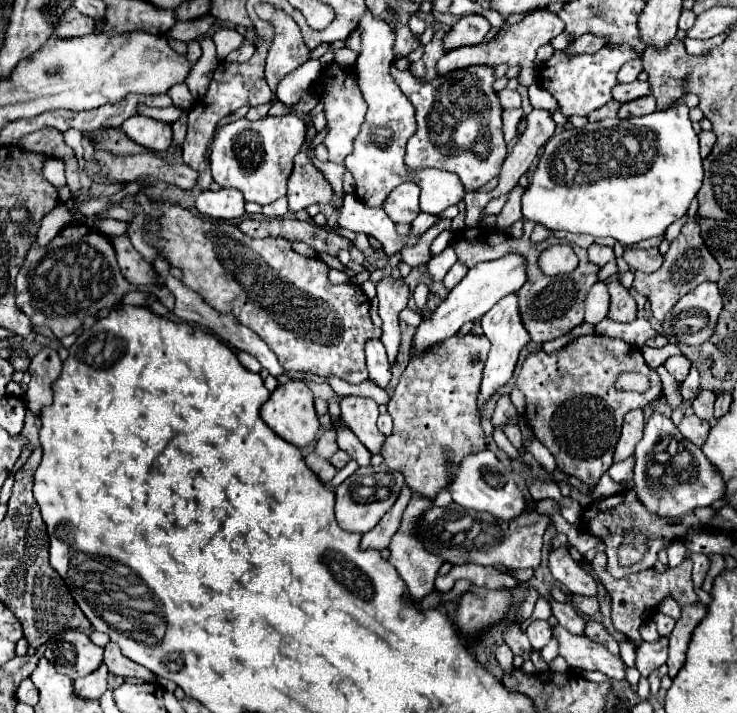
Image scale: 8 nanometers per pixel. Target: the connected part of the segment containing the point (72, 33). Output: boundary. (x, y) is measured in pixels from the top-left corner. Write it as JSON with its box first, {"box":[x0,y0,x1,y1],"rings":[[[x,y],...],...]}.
{"box":[54,7,96,37],"rings":[[[68,7],[54,33],[58,37],[80,37],[80,35],[88,35],[94,31],[96,31],[96,23],[92,19],[76,11],[76,7]]]}

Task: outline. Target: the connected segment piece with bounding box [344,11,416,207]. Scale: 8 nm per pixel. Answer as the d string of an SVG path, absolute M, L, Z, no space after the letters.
M366 11L360 19L360 29L362 53L356 61L356 71L358 87L364 101L368 103L368 111L364 115L360 133L354 141L354 153L346 157L344 165L348 171L352 171L356 179L356 197L368 207L380 207L380 203L384 203L384 199L394 187L398 187L404 181L410 181L404 167L404 147L412 131L416 131L416 119L412 103L408 103L406 95L396 87L394 79L390 77L394 43L390 27L380 19L374 19L370 11Z

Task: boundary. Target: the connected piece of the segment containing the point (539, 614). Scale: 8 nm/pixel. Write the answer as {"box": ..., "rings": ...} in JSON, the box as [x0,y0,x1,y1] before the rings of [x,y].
{"box":[521,597,551,631],"rings":[[[539,597],[535,608],[533,611],[533,614],[529,619],[527,619],[524,623],[521,625],[522,631],[526,631],[528,625],[534,621],[534,619],[542,619],[542,620],[548,620],[551,616],[551,609],[549,603],[542,597]]]}

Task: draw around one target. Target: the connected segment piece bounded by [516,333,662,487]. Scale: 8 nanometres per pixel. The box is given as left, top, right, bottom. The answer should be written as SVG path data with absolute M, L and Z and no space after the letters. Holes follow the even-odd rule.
M592 333L570 341L554 353L546 353L544 349L530 353L522 363L516 387L526 397L526 421L534 427L538 441L550 449L558 469L594 487L612 465L624 415L632 407L644 407L658 399L662 381L660 375L644 363L640 347ZM622 371L646 373L652 383L650 391L616 391L614 383Z

